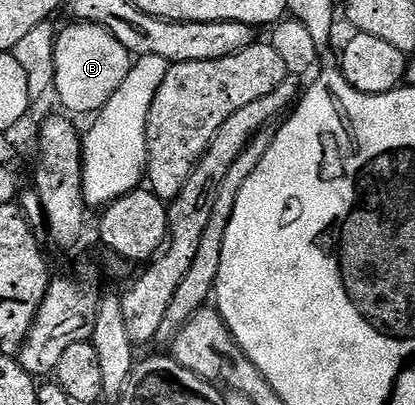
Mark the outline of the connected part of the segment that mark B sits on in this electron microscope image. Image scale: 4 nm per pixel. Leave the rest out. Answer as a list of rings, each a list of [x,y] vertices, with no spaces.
[[[87,21],[70,23],[66,30],[58,33],[56,39],[53,92],[58,93],[67,114],[97,114],[127,78],[131,64],[132,54],[103,25],[93,25]]]

